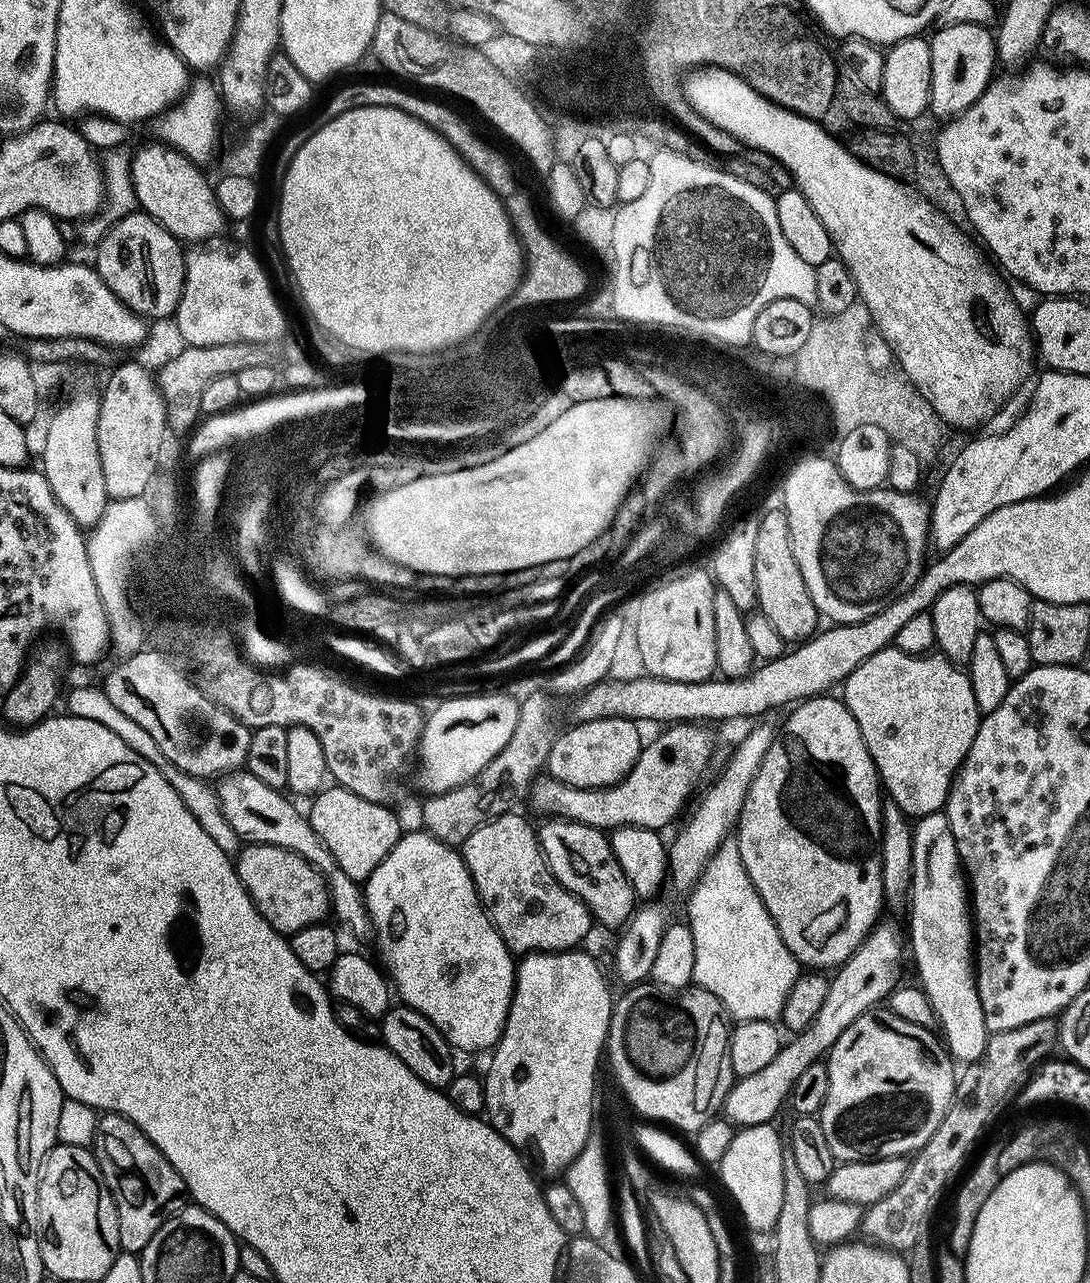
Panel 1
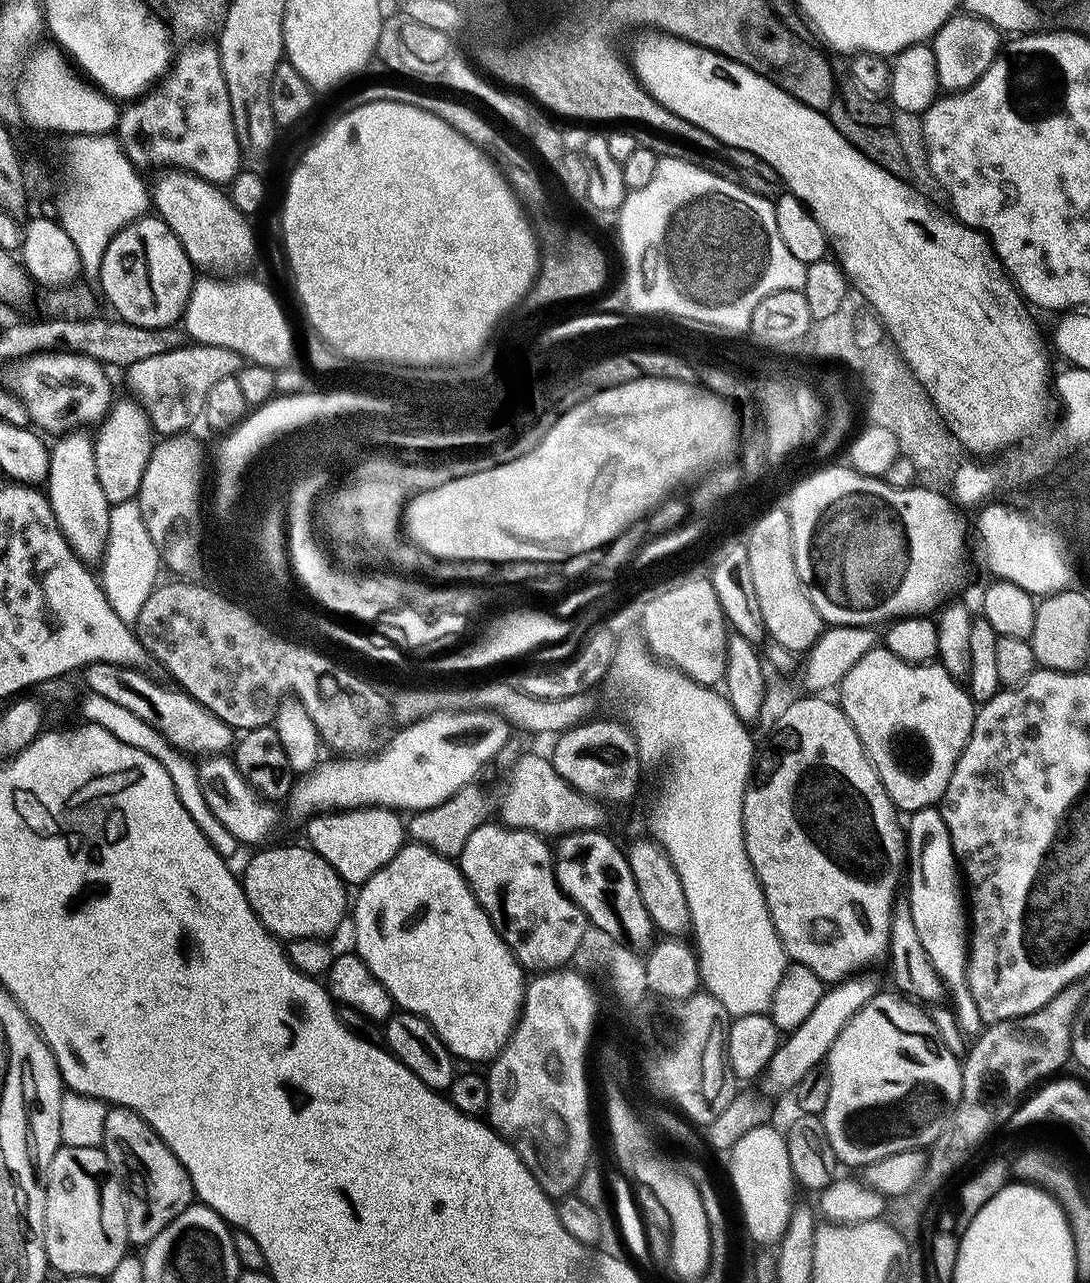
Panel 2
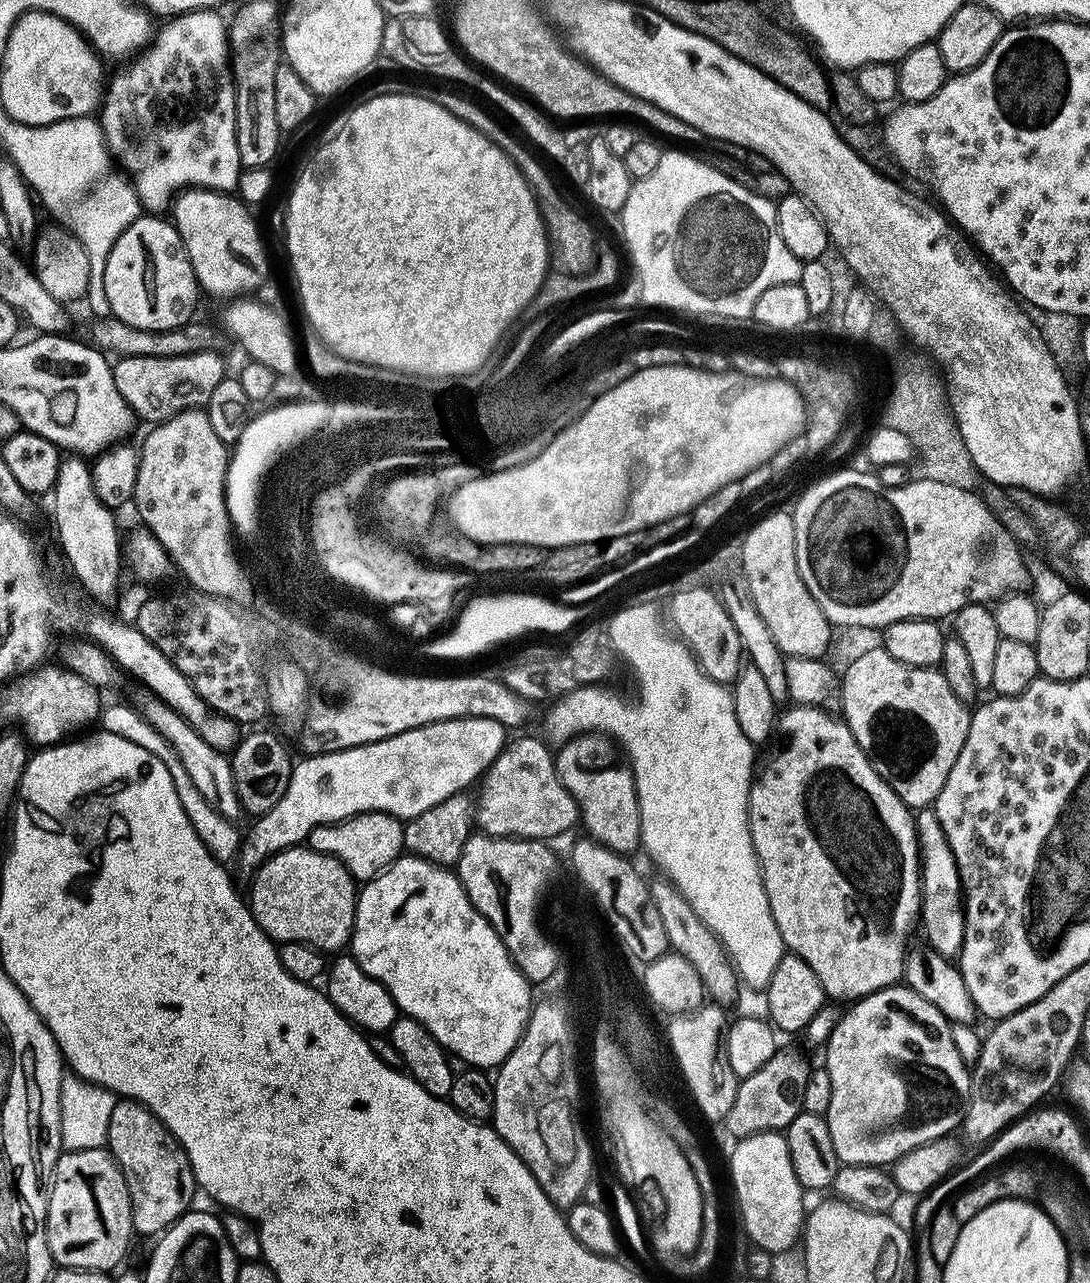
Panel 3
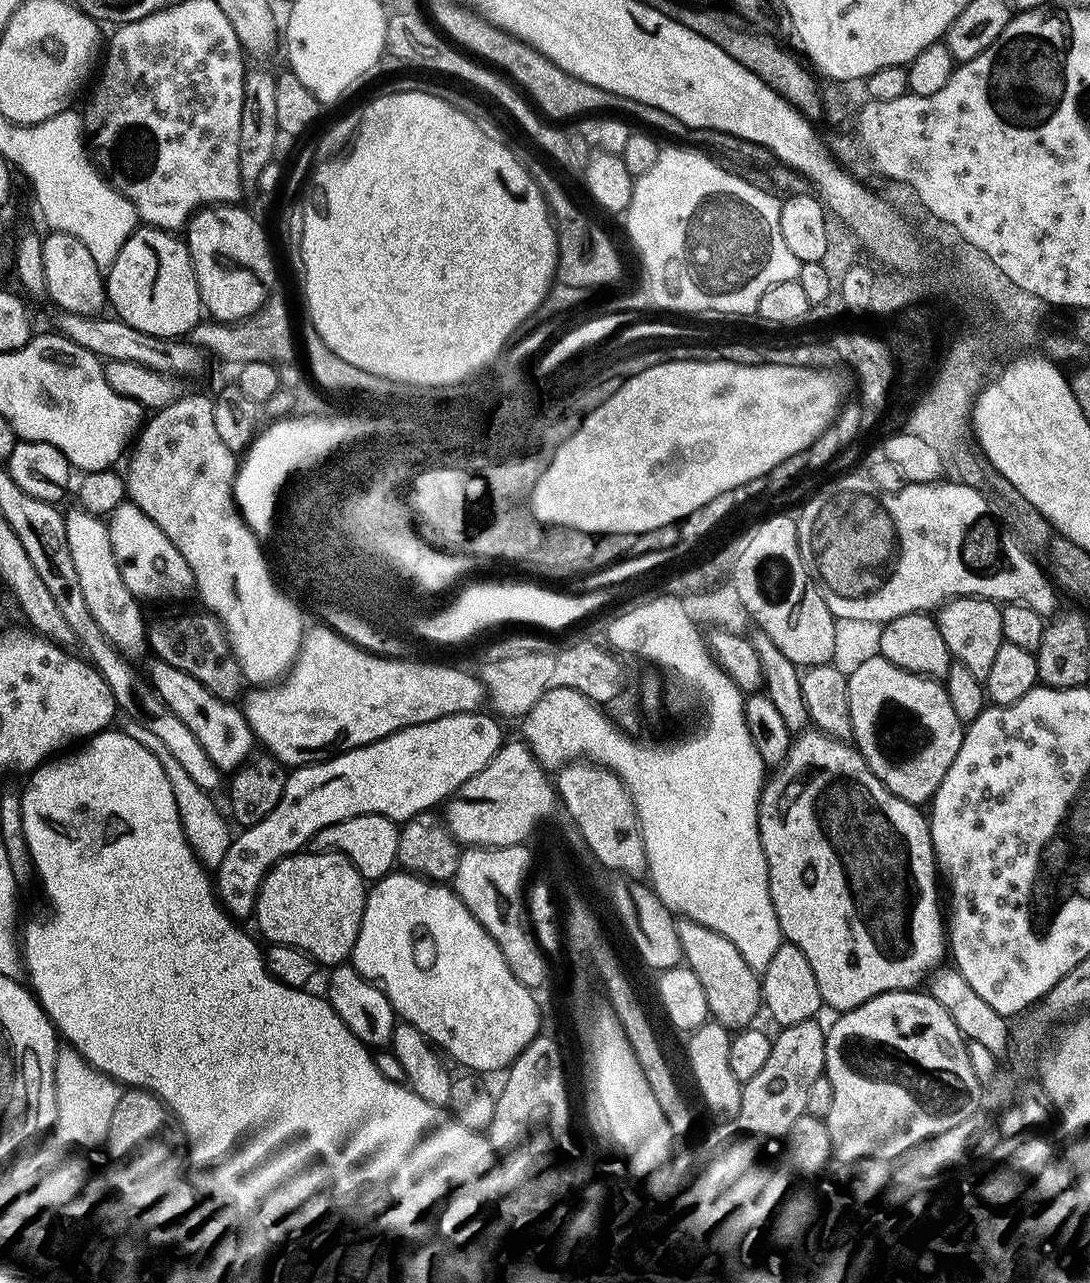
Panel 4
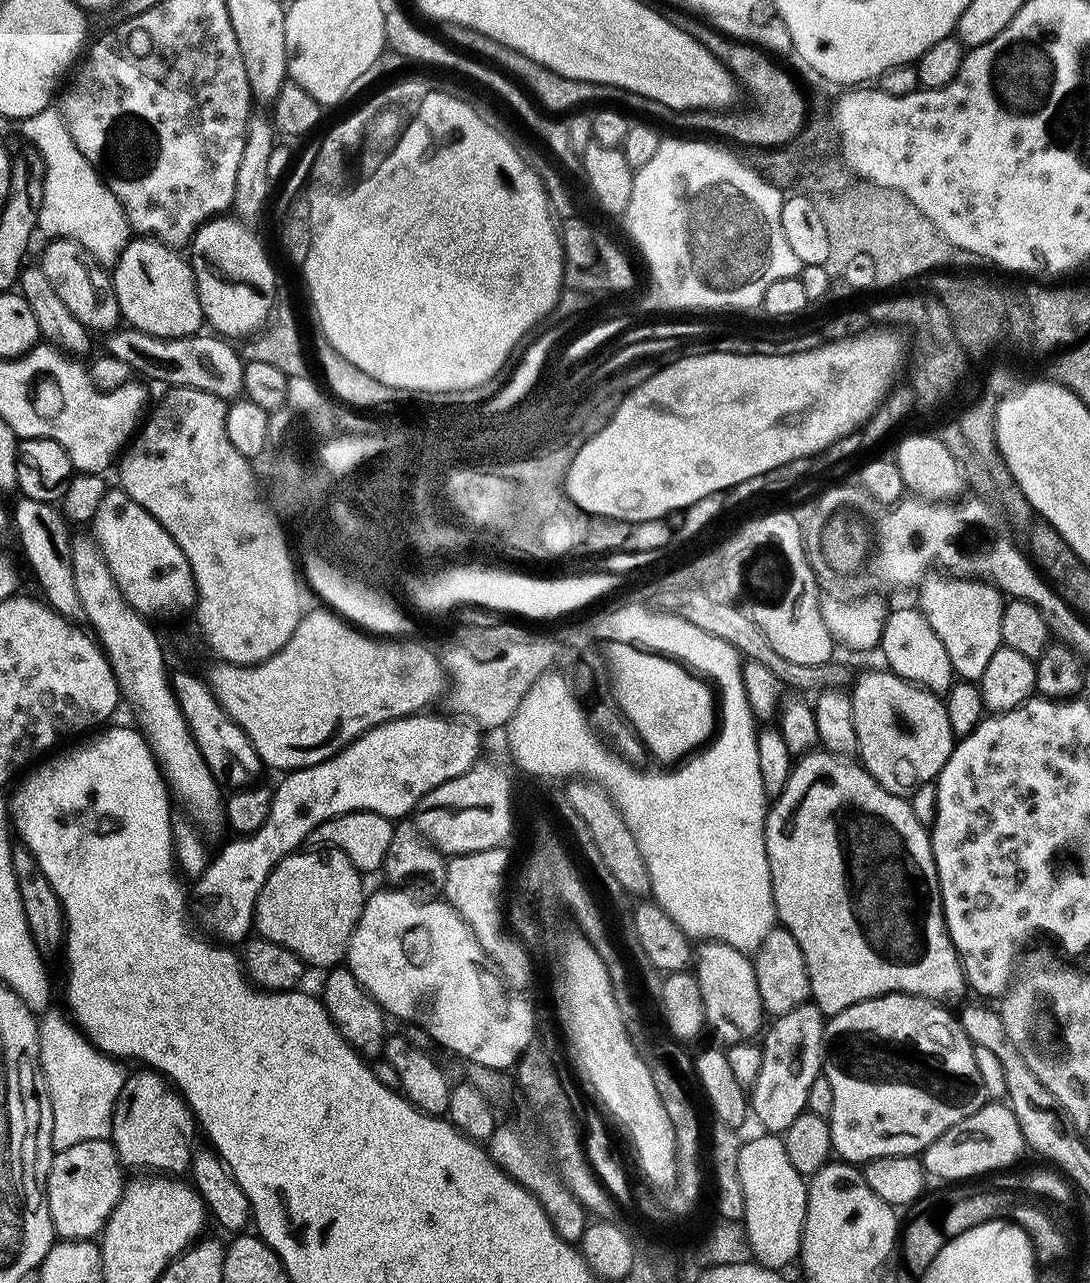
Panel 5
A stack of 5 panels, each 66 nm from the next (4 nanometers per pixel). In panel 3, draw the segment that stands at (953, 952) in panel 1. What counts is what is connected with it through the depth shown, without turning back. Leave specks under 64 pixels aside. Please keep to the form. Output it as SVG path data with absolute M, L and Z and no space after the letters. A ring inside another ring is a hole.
M930 808L919 809L914 819L921 865L919 927L922 932L924 928L923 939L929 948L947 958L956 958L960 955L964 937L964 891L960 885L957 863L954 862L953 851L950 850L935 811Z

